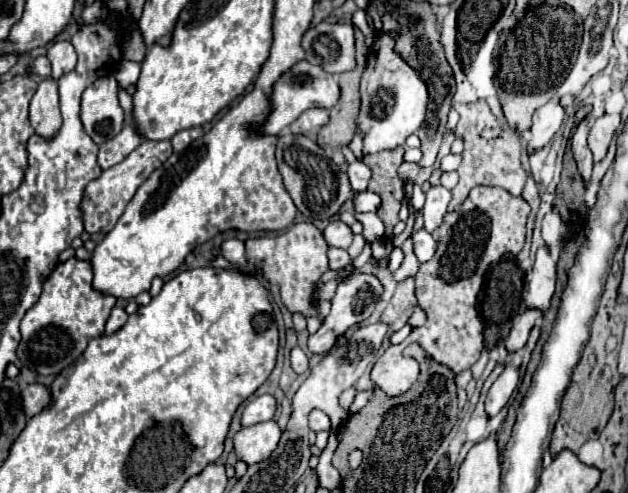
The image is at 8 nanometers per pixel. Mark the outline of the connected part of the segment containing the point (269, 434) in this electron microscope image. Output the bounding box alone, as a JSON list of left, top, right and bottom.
[233,421,281,465]

